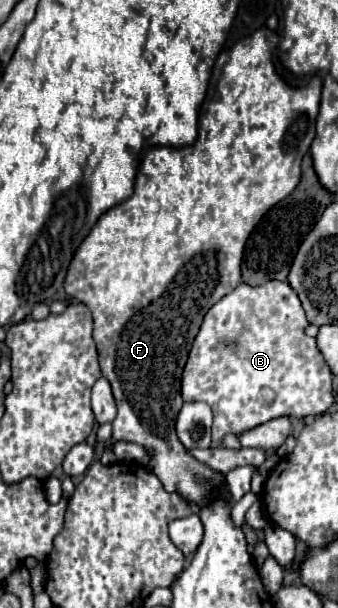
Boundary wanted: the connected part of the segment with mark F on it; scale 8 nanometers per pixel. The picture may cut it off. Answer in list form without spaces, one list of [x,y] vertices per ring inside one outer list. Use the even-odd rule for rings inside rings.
[[[260,29],[254,35],[238,41],[232,49],[222,51],[216,59],[216,65],[212,69],[212,79],[208,85],[208,93],[206,99],[202,103],[200,109],[200,123],[198,123],[198,139],[194,145],[188,147],[180,147],[180,149],[172,149],[172,147],[152,147],[146,151],[138,175],[136,175],[136,185],[134,185],[134,195],[130,199],[126,199],[124,203],[112,207],[110,211],[106,211],[98,223],[92,227],[92,231],[88,233],[88,237],[82,241],[82,245],[78,247],[66,281],[64,281],[64,289],[70,297],[78,299],[80,303],[84,303],[92,315],[94,315],[94,341],[98,345],[98,357],[100,357],[100,369],[102,375],[110,381],[112,385],[112,393],[116,399],[116,407],[118,407],[118,417],[112,421],[112,439],[108,443],[106,453],[112,455],[112,447],[118,441],[132,441],[138,445],[144,445],[150,449],[152,459],[148,463],[148,467],[152,469],[154,475],[158,475],[158,479],[164,483],[166,491],[178,491],[180,495],[184,495],[188,501],[194,501],[198,505],[206,505],[210,501],[210,489],[218,483],[224,481],[224,475],[198,463],[194,457],[190,457],[184,449],[184,445],[180,445],[176,433],[174,433],[174,423],[176,417],[182,409],[182,395],[180,395],[180,387],[182,387],[182,369],[186,365],[186,357],[190,353],[190,345],[194,343],[194,337],[202,325],[202,317],[206,315],[206,309],[210,309],[210,305],[214,305],[216,301],[220,301],[226,293],[230,293],[230,289],[234,289],[242,279],[240,279],[240,265],[242,265],[242,255],[244,255],[244,247],[246,241],[252,233],[252,229],[256,227],[256,223],[264,217],[264,213],[274,207],[278,201],[282,201],[284,197],[288,197],[294,187],[300,181],[300,161],[302,157],[308,153],[310,143],[316,135],[314,123],[316,123],[316,115],[318,115],[318,105],[320,105],[320,89],[322,89],[322,79],[320,77],[312,77],[308,81],[308,85],[304,87],[288,87],[274,71],[273,55],[278,48],[279,36],[270,29]],[[200,257],[206,259],[206,273],[198,263]]]

